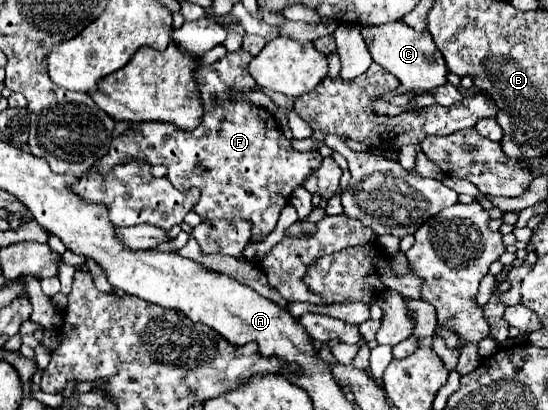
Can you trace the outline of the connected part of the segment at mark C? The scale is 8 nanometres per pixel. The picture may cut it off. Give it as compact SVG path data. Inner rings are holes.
M390 22L384 26L364 26L362 36L368 44L372 60L390 74L394 74L406 90L410 88L430 92L438 86L448 84L448 66L440 50L436 50L428 32L416 32L404 22Z

